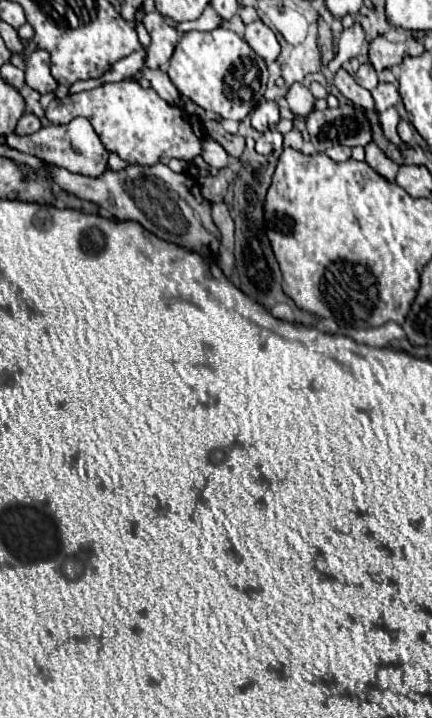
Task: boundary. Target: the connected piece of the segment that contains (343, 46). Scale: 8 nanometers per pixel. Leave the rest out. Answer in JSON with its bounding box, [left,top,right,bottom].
[335,23,365,63]

